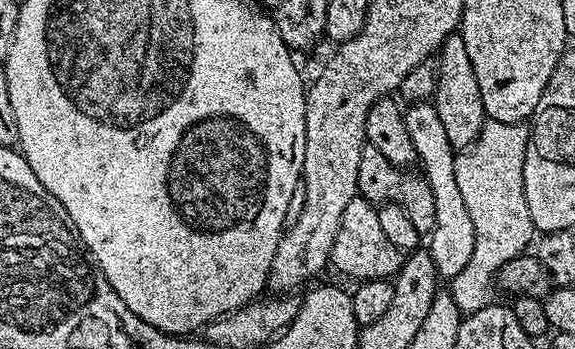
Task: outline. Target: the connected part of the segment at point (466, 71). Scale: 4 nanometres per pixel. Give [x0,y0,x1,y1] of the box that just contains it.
[432,32,488,152]

